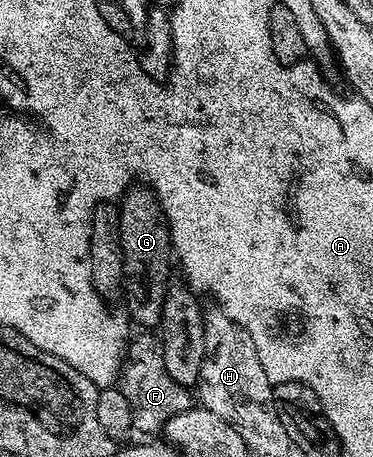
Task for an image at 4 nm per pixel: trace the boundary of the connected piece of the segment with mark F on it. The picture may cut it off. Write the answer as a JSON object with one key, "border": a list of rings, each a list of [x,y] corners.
{"border":[[[139,332],[139,335],[132,337],[128,341],[123,359],[123,368],[121,371],[121,389],[125,394],[126,400],[129,400],[129,408],[132,412],[132,424],[136,431],[143,433],[140,435],[151,436],[154,430],[162,431],[166,427],[169,420],[173,420],[173,416],[177,416],[181,412],[189,410],[193,406],[193,394],[190,389],[181,384],[177,384],[177,380],[173,380],[173,376],[169,376],[169,372],[165,372],[165,356],[163,355],[163,344],[158,337],[151,332]]]}

